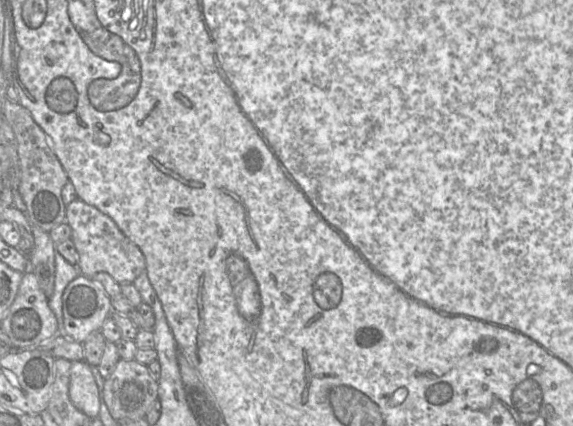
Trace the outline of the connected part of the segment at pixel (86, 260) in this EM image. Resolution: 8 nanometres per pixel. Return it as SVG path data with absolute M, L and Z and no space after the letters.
M76 199L66 206L66 224L72 230L71 241L79 255L77 269L91 278L96 273L109 274L119 284L132 284L142 273L146 273L145 257L140 248L130 240L112 218L96 207Z

